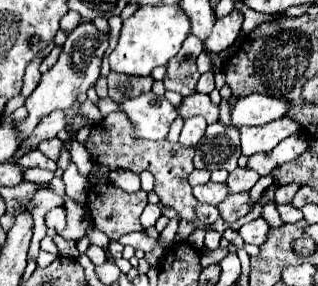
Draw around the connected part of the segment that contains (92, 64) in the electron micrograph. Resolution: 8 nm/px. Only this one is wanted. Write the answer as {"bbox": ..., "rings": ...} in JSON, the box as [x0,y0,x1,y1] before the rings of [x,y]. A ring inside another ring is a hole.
{"bbox":[18,22,108,140],"rings":[[[80,22],[68,34],[58,62],[46,74],[42,74],[36,90],[26,98],[28,118],[18,124],[20,140],[28,138],[28,134],[36,128],[36,124],[42,116],[50,114],[56,108],[62,108],[62,110],[70,108],[76,102],[76,96],[86,92],[90,88],[90,84],[96,82],[96,78],[100,76],[100,64],[102,64],[102,56],[104,56],[106,48],[108,48],[108,36],[102,34],[100,30],[96,30],[96,26],[92,22]]]}

